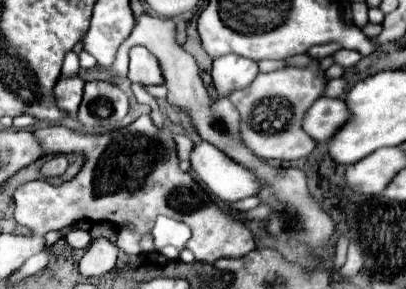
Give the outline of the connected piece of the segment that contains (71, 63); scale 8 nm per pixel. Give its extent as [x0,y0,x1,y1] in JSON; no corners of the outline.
[63,51,79,77]

